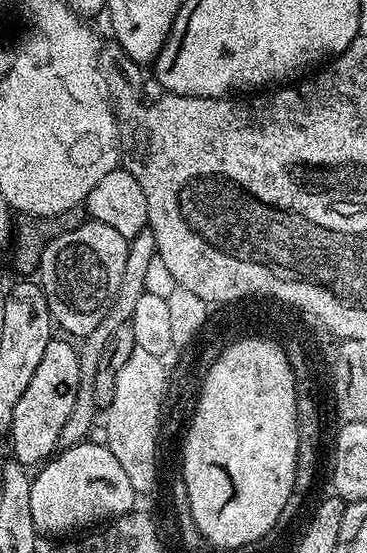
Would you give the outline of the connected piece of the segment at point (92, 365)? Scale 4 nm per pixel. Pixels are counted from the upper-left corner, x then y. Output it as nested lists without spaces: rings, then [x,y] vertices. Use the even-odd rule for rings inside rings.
[[[143,229],[137,233],[134,238],[128,239],[127,264],[123,264],[123,280],[119,284],[119,292],[107,312],[107,316],[90,334],[84,335],[82,346],[79,346],[77,359],[79,360],[79,392],[75,396],[75,408],[71,410],[71,416],[67,418],[67,424],[63,424],[63,432],[57,441],[58,447],[64,448],[74,446],[80,442],[86,441],[90,437],[89,429],[93,426],[93,421],[98,421],[99,411],[95,404],[95,371],[99,369],[99,356],[107,348],[111,336],[115,336],[119,324],[130,321],[132,312],[135,310],[135,304],[145,293],[144,277],[151,260],[157,257],[157,245],[155,236],[149,229]]]

